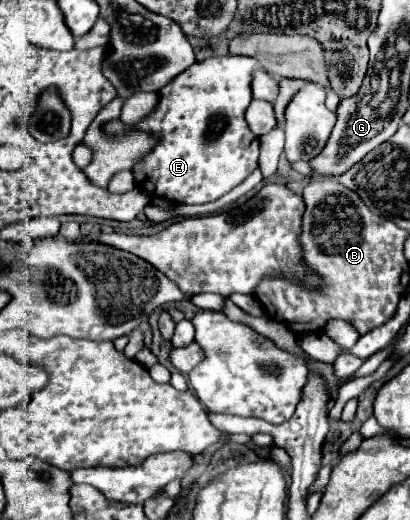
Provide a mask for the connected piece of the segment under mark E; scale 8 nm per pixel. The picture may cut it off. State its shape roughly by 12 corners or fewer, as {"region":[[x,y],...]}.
{"region":[[255,59],[197,61],[141,123],[137,187],[223,197],[257,169],[245,123]]}

